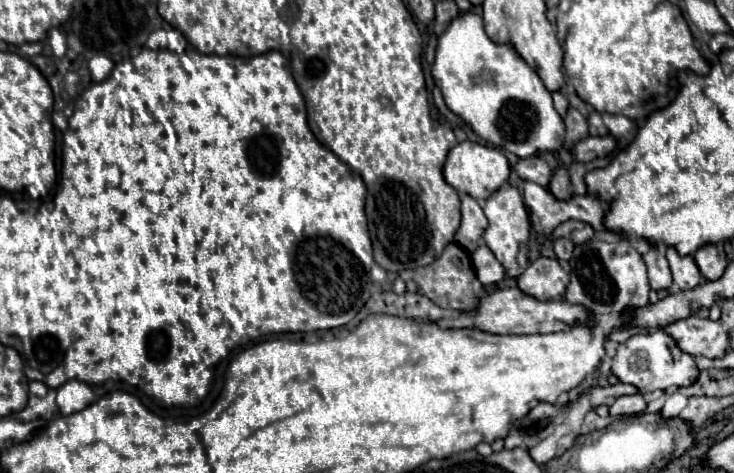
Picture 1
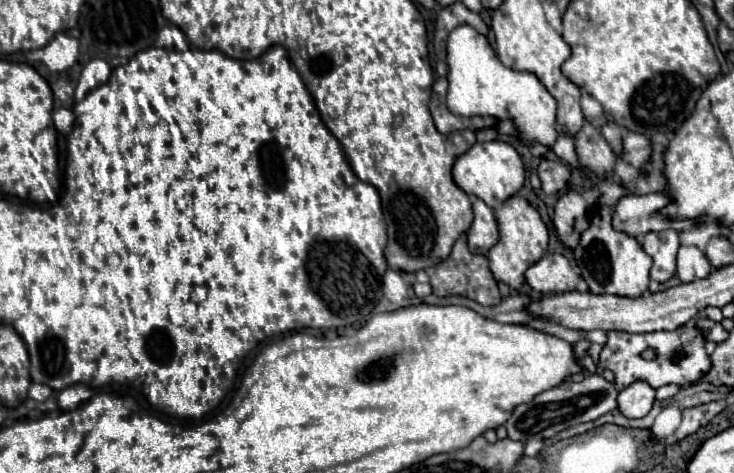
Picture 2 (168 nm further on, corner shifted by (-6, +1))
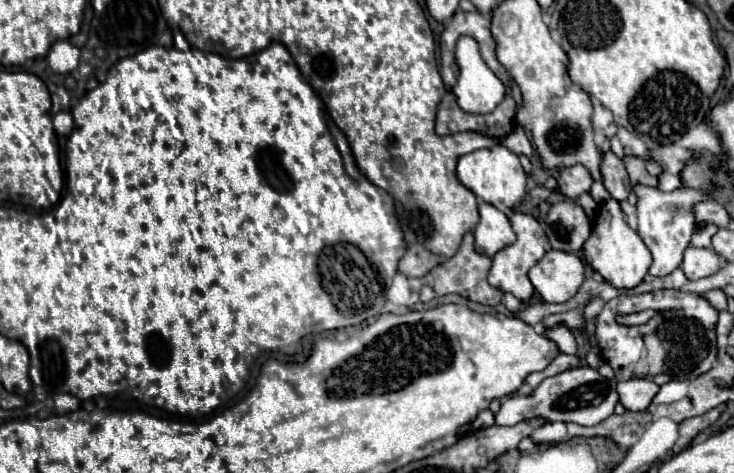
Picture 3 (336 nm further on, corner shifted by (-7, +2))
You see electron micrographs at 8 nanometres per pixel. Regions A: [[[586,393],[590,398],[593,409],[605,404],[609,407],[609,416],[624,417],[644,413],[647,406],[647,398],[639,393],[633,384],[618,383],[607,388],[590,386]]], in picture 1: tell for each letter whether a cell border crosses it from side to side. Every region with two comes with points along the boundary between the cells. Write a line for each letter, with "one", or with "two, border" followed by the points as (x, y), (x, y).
A: two, border (638, 393), (620, 395), (608, 406)

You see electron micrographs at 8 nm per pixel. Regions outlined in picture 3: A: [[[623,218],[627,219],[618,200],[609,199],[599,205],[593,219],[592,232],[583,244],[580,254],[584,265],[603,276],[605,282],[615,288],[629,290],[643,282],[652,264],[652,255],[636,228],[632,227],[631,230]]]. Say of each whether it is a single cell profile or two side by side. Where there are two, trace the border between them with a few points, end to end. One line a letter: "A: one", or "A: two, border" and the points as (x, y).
A: one

